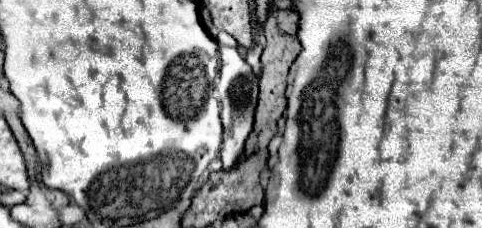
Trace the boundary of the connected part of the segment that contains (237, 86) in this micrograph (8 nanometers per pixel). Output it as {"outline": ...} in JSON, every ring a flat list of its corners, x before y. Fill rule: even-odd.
{"outline":[[219,47,221,55,221,75,217,81,217,97,221,101,221,121,223,121,223,149,221,149,221,161,223,169,231,171,235,163,239,161,245,141,249,133,253,131,253,121,255,121,255,107,257,107,257,95,259,95,259,79,253,75,253,69,247,65,247,61,239,55,237,49,233,47]]}

